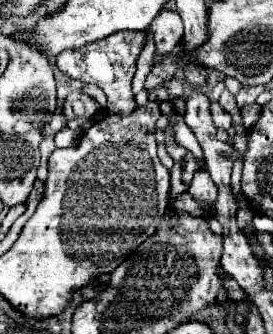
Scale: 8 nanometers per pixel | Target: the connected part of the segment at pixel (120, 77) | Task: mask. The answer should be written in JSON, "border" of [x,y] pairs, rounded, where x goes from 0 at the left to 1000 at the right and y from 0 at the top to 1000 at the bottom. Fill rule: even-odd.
{"border":[[[432,96],[403,102],[359,126],[315,132],[286,150],[242,150],[205,174],[205,198],[220,216],[234,216],[256,234],[286,234],[300,246],[352,251],[381,269],[396,305],[403,305],[403,341],[425,347],[476,347],[498,323],[491,281],[476,269],[484,228],[498,210],[498,180],[527,132],[527,96]]]}

